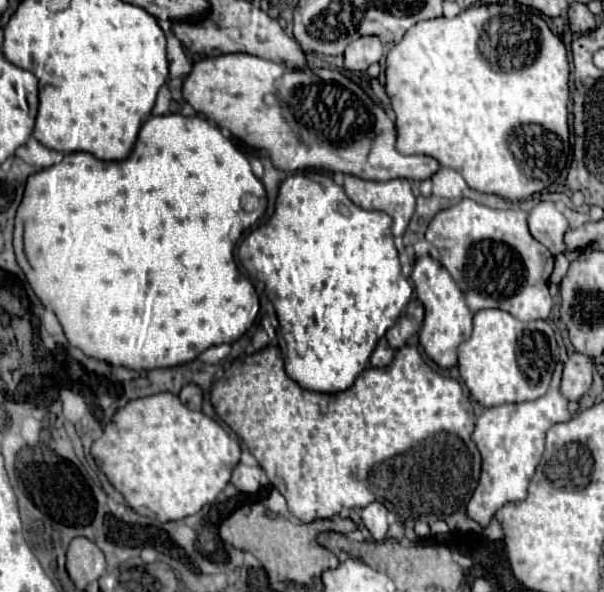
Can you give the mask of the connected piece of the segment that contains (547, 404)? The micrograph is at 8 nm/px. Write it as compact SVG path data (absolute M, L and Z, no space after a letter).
M559 362L553 372L551 388L545 396L539 400L529 402L513 402L513 404L499 404L485 408L485 412L475 422L473 442L477 444L481 456L483 456L483 468L481 468L481 480L477 490L471 496L471 502L467 506L467 516L473 518L481 528L487 528L491 518L499 508L503 508L509 502L519 502L527 496L529 480L535 472L537 462L543 456L545 448L545 434L551 426L569 420L569 408L567 400L559 394L559 378L561 378L563 364Z

